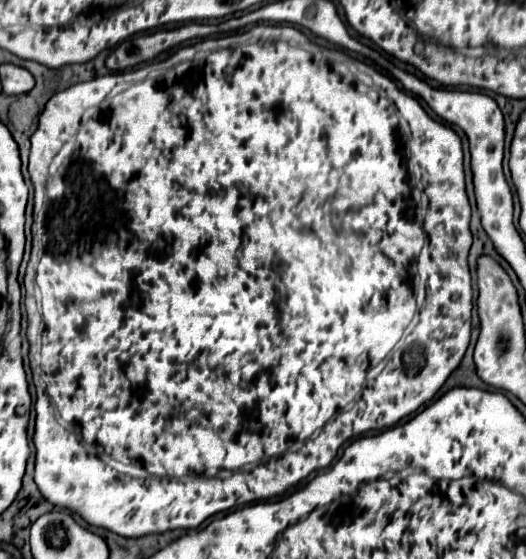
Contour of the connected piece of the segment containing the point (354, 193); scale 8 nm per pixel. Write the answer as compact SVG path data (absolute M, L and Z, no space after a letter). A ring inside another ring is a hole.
M258 23L246 32L206 38L194 45L183 45L181 47L183 48L175 52L173 57L170 56L165 61L156 60L148 63L149 65L139 67L140 69L130 69L118 74L96 77L87 82L74 84L68 90L54 94L48 100L44 112L40 114L38 128L30 138L28 172L34 187L36 206L42 206L48 179L56 173L66 171L72 161L72 168L68 168L68 176L62 176L64 178L64 196L58 198L58 200L52 200L48 210L44 212L44 216L46 216L44 218L44 230L50 234L50 240L48 240L46 252L44 252L40 264L38 264L38 276L36 276L36 282L42 290L42 298L40 298L38 304L32 302L32 306L36 306L36 308L30 308L30 302L26 302L26 308L34 310L34 312L30 312L32 316L28 316L28 322L30 322L28 324L30 366L32 366L32 372L34 372L36 378L44 376L44 380L36 380L36 382L40 382L38 384L40 394L38 394L38 400L36 400L38 418L36 418L36 434L34 434L34 446L36 446L34 480L40 488L42 496L48 502L52 502L54 506L62 506L62 508L68 508L68 510L80 514L92 526L100 526L100 528L106 528L114 534L130 536L130 538L138 538L138 536L154 534L154 532L158 534L158 532L174 530L174 528L198 528L204 520L208 520L210 516L214 516L218 512L228 512L228 510L234 510L238 506L246 506L250 502L280 496L288 488L302 482L308 474L328 468L332 464L334 456L338 454L338 448L346 440L360 436L364 432L370 432L370 430L390 428L396 422L400 422L404 416L418 412L420 406L430 402L434 398L434 394L440 390L440 386L446 382L446 378L458 368L458 364L460 364L460 360L462 360L462 356L464 356L464 352L470 344L472 330L471 316L474 292L470 266L468 266L468 252L470 252L470 246L472 246L472 232L468 230L470 228L470 204L468 204L468 196L466 196L466 188L464 188L462 144L460 144L460 136L452 128L438 124L436 120L426 116L426 112L418 104L418 100L412 98L410 94L398 90L394 79L387 74L353 58L341 49L333 47L332 50L332 48L327 47L324 51L323 46L316 45L303 32L300 32L295 26L292 27L292 25L276 26ZM344 176L350 178L350 200L348 200L346 194L340 194ZM417 219L421 220L424 232L428 235L432 260L416 260L418 254L420 254L420 248L422 248L422 232L418 230ZM386 356L388 356L386 368L370 384L364 386L366 372L372 366L372 362L384 360ZM56 410L60 412L60 418L68 426L66 424L60 426L60 422L56 418ZM292 442L304 442L304 444L302 444L302 448L292 452Z

